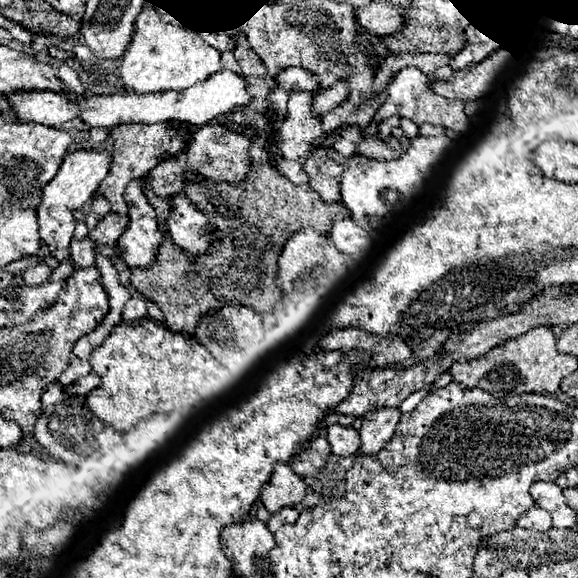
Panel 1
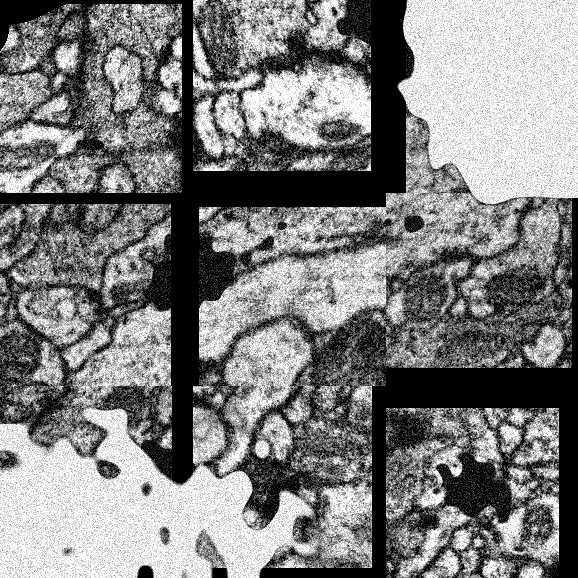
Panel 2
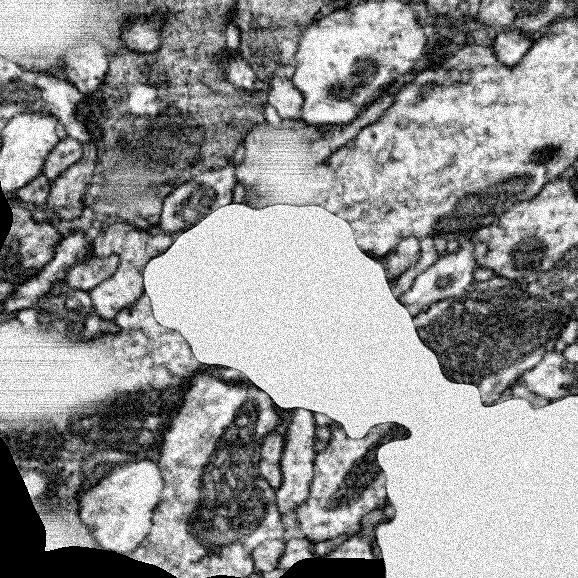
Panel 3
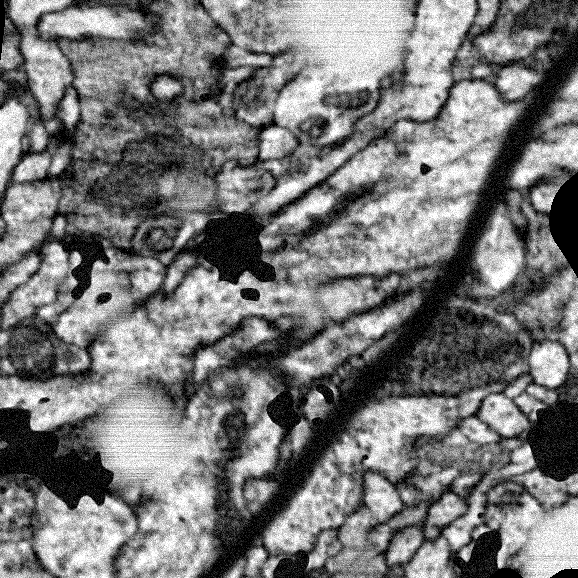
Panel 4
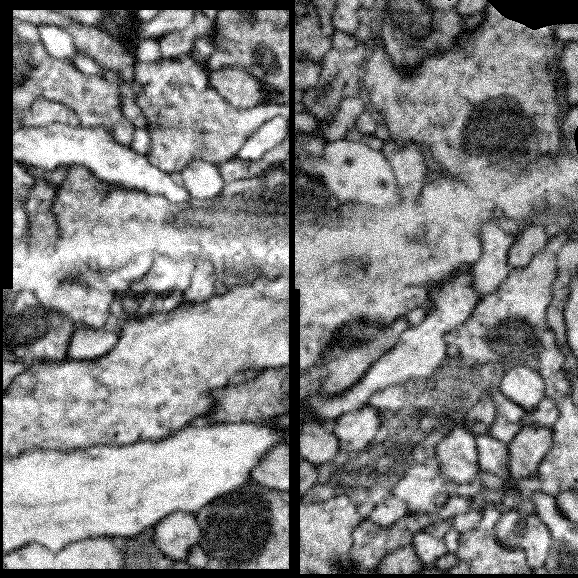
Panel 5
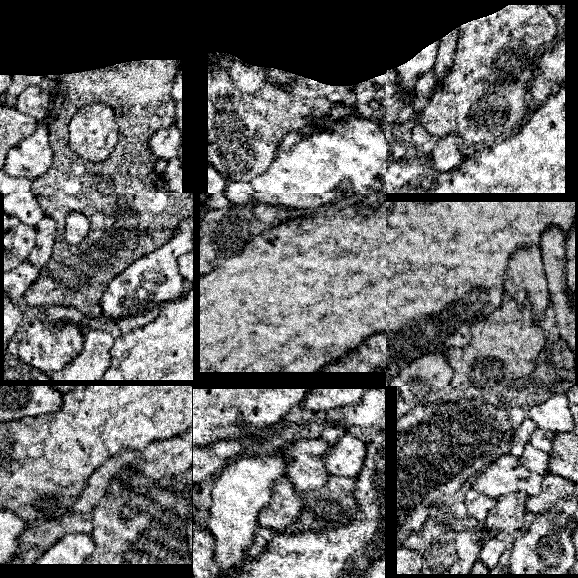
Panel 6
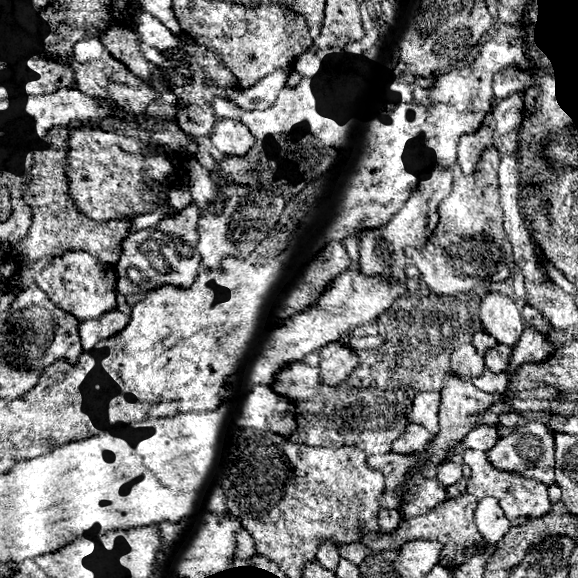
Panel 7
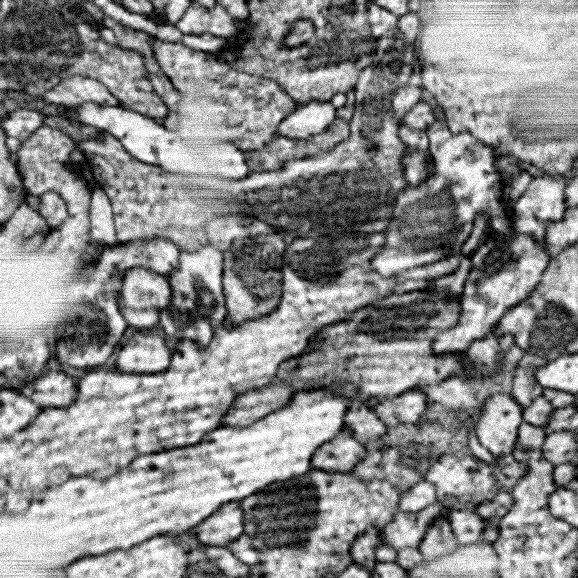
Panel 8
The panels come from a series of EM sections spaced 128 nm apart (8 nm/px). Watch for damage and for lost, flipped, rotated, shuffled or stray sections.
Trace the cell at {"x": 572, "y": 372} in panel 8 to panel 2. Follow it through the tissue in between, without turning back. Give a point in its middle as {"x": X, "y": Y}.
{"x": 545, "y": 352}

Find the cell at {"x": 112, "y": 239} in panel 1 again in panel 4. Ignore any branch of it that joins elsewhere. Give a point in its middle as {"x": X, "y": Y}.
{"x": 31, "y": 167}

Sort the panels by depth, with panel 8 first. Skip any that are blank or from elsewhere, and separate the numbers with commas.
8, 5, 7, 2, 6, 3, 4, 1

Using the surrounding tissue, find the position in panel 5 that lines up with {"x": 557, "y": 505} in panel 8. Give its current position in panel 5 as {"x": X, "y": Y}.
{"x": 510, "y": 525}

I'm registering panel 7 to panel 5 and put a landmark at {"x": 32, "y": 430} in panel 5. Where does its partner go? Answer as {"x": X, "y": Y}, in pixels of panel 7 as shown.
{"x": 61, "y": 427}

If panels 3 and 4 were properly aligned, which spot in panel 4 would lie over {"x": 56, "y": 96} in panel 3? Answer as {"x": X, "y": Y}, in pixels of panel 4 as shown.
{"x": 20, "y": 107}

